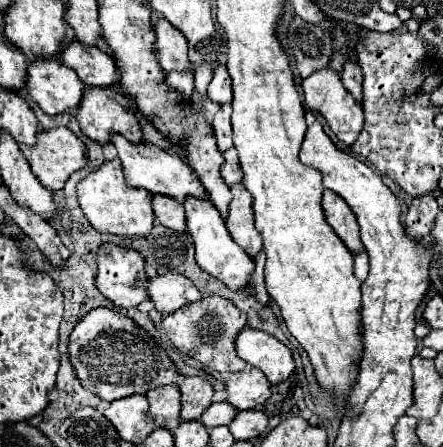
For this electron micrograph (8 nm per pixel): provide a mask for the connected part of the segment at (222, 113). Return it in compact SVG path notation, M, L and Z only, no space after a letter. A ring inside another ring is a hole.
M226 103L220 107L220 111L214 115L214 133L218 139L218 149L224 153L226 149L232 147L232 125L230 125L230 115L232 115L232 105Z

